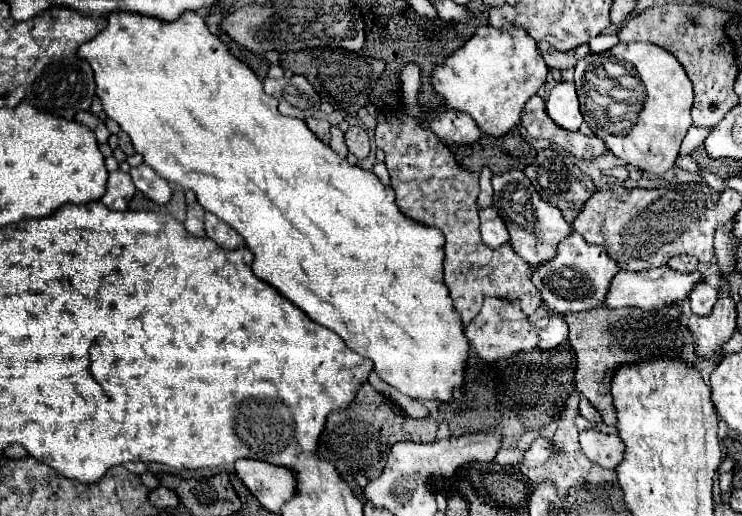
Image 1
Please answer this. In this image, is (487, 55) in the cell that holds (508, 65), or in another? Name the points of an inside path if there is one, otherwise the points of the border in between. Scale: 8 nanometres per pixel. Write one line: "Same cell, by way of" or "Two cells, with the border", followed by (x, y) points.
Same cell, by way of (497, 61)

